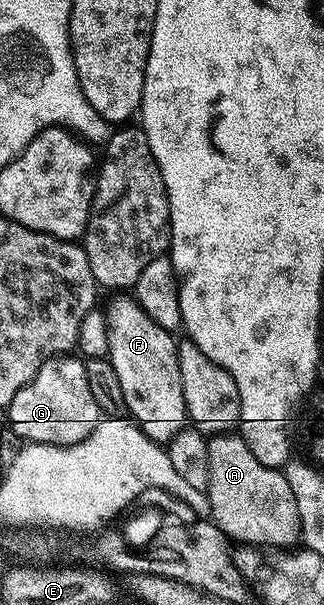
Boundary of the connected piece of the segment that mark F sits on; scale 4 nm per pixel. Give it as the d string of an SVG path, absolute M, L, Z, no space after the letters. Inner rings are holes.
M124 297L113 298L116 300L106 307L110 333L107 360L112 363L122 385L127 414L144 430L146 437L167 445L185 429L188 414L182 397L182 373L178 369L178 339L153 322L135 298L120 298Z

